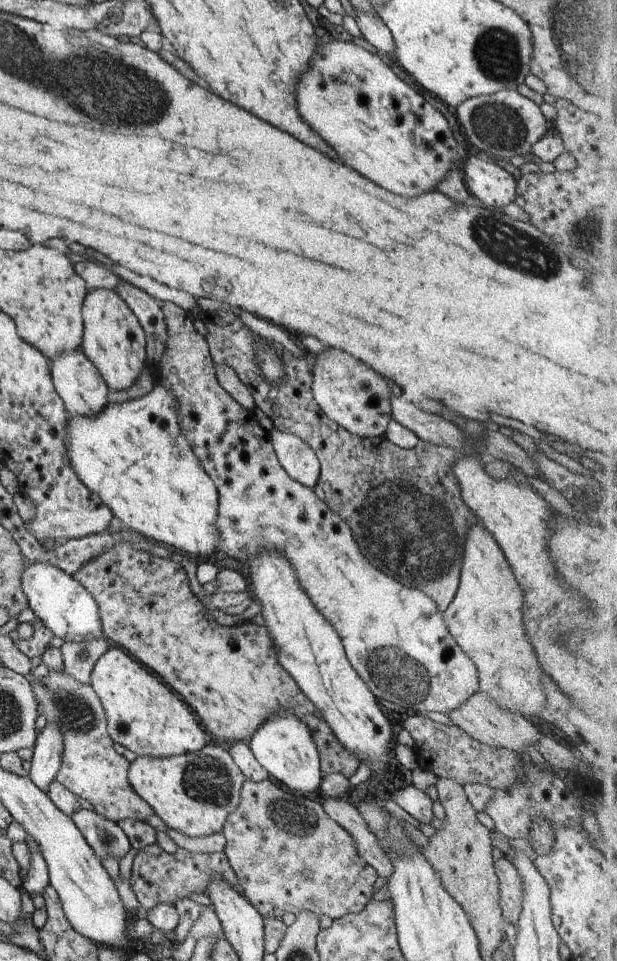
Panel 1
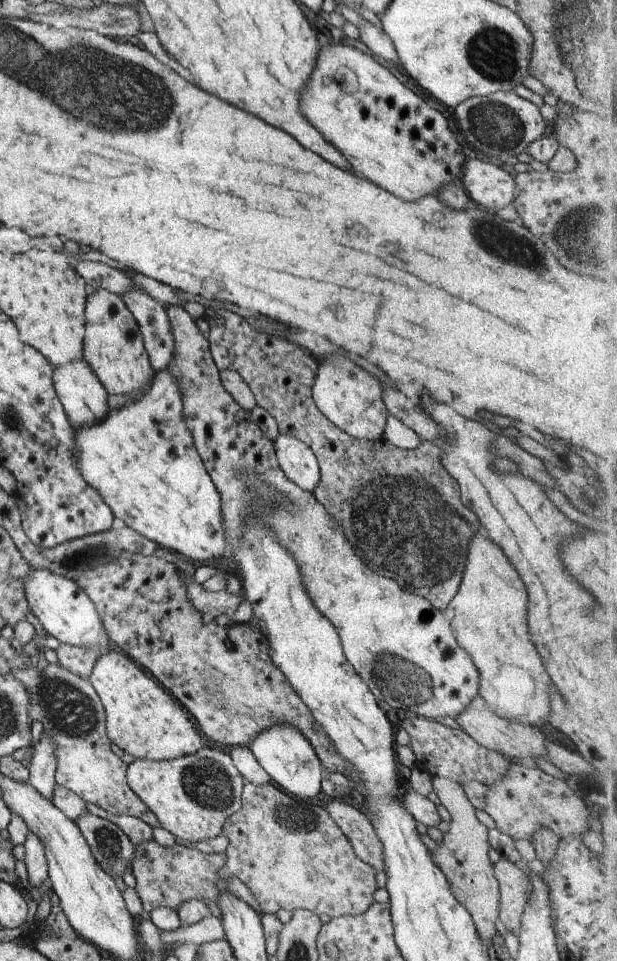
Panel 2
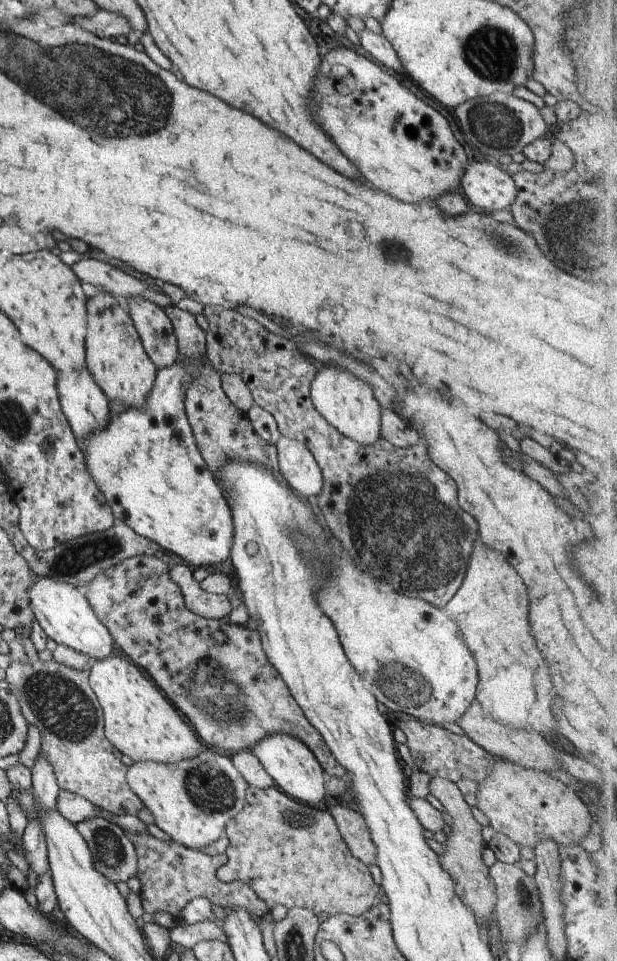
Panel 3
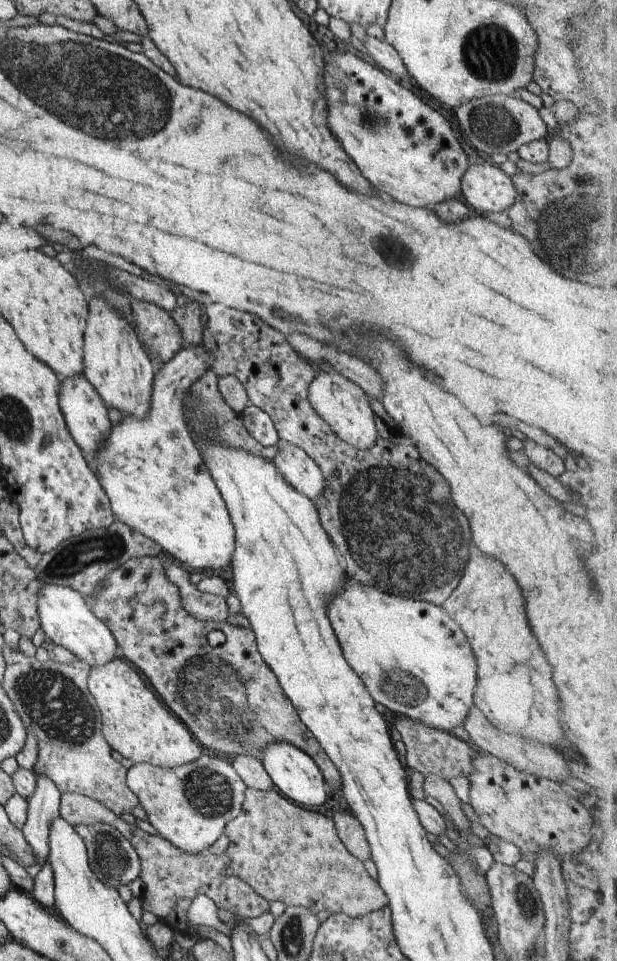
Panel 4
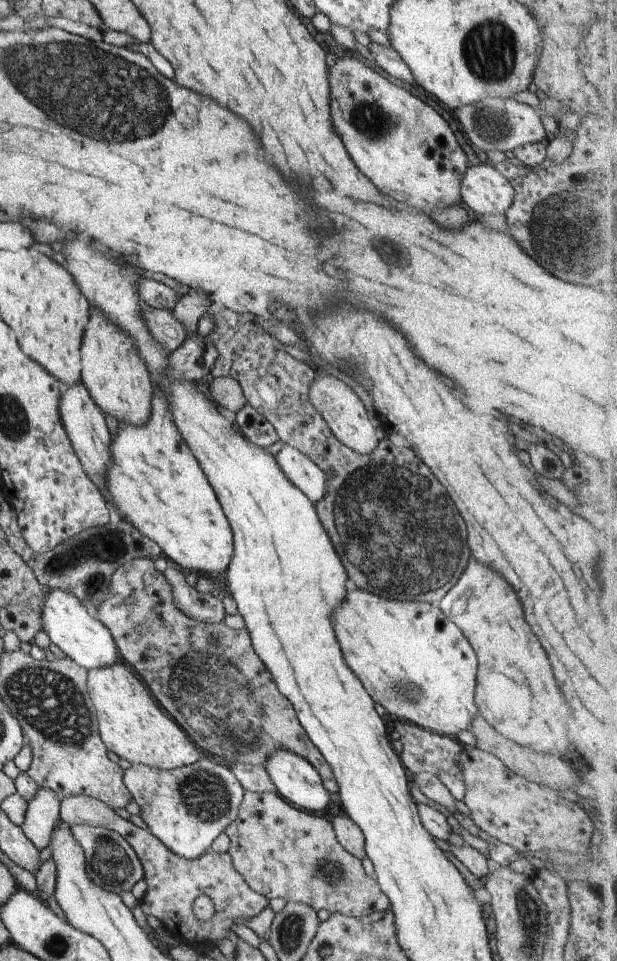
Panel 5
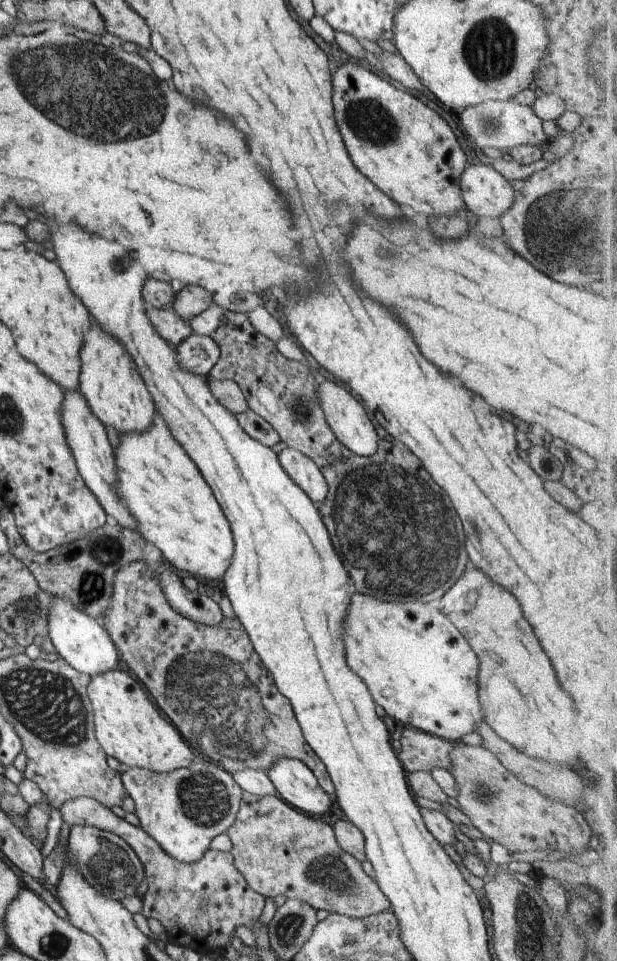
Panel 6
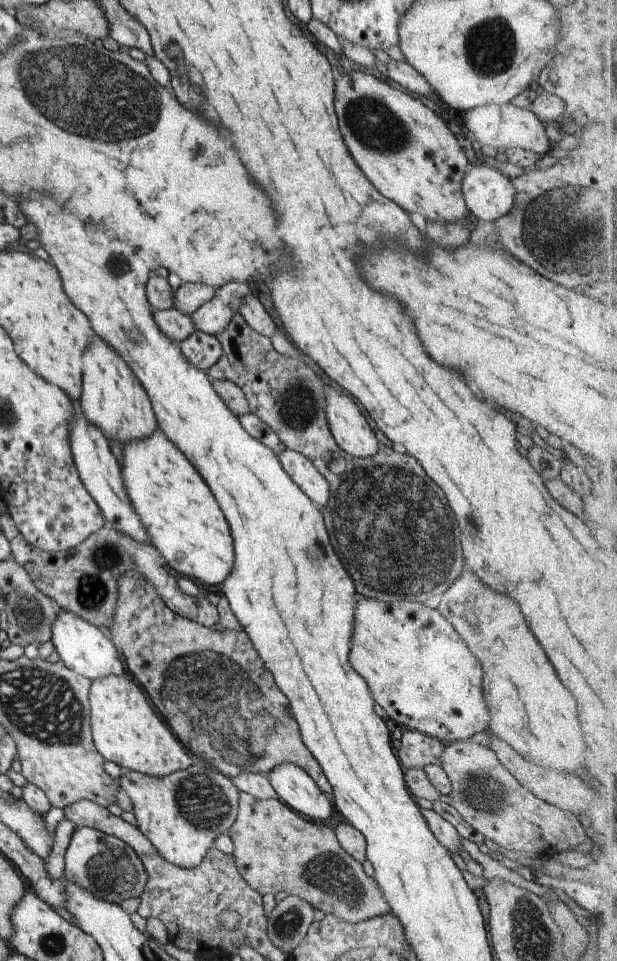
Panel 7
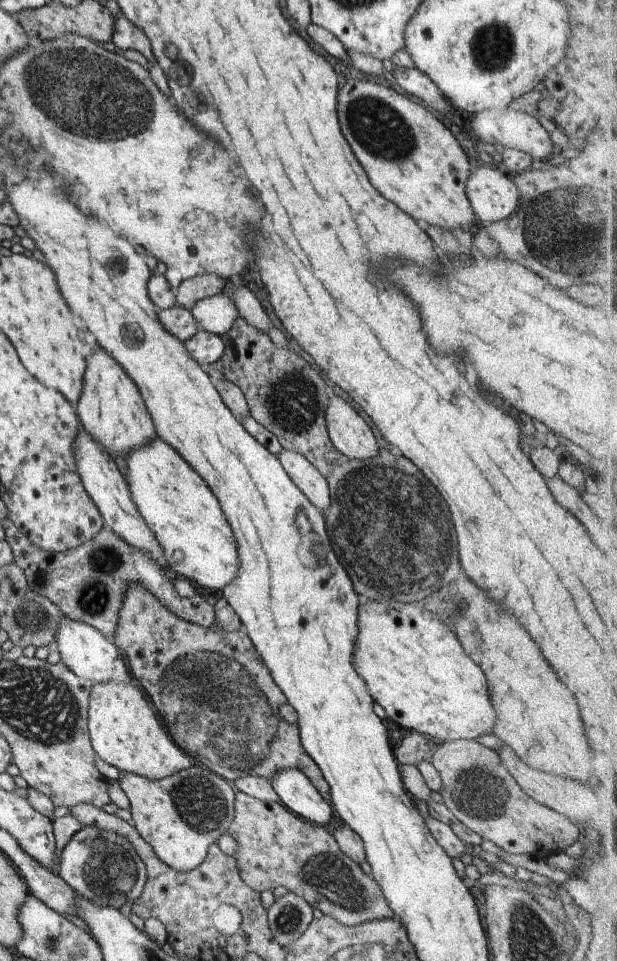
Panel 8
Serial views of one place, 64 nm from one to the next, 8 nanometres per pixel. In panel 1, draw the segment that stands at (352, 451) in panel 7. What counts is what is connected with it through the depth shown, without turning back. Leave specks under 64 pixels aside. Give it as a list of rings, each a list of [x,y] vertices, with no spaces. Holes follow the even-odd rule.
[[[326,350],[312,355],[313,367],[313,398],[322,413],[347,432],[362,439],[380,439],[385,435],[388,424],[392,420],[390,398],[391,388],[378,376],[372,368],[362,364],[360,360],[348,356],[342,350]]]

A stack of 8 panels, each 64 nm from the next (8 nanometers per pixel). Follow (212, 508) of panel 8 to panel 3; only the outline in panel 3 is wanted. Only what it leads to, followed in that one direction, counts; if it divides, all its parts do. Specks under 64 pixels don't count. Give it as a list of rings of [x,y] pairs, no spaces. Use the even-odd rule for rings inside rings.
[[[179,358],[175,364],[165,367],[164,369],[158,369],[152,391],[147,397],[147,404],[144,409],[126,409],[125,412],[119,416],[112,417],[107,428],[94,432],[89,437],[89,440],[86,440],[86,443],[80,445],[85,454],[85,466],[87,467],[87,472],[92,476],[94,483],[102,492],[104,498],[106,498],[113,516],[125,523],[129,528],[132,528],[138,535],[155,541],[161,548],[164,548],[164,550],[168,550],[168,552],[180,556],[182,560],[186,560],[191,569],[205,568],[205,566],[216,566],[216,564],[228,560],[228,557],[231,557],[235,534],[233,519],[229,505],[227,504],[226,496],[224,495],[224,490],[220,488],[217,480],[212,475],[211,470],[207,468],[206,462],[198,449],[193,431],[191,430],[185,414],[185,393],[193,380],[193,370],[196,366],[198,366],[198,362],[194,359],[184,360],[184,358]]]

